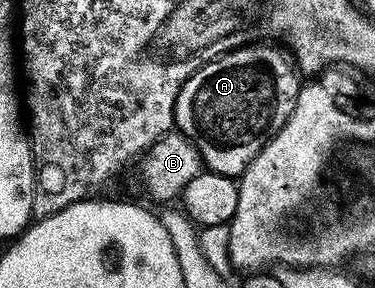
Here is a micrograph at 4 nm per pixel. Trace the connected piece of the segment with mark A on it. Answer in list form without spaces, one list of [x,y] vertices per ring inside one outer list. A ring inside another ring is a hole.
[[[245,45],[232,49],[228,53],[223,53],[222,56],[215,57],[214,60],[198,68],[180,87],[180,91],[176,95],[176,107],[174,108],[174,129],[197,144],[198,154],[202,156],[203,166],[211,173],[219,173],[225,177],[235,179],[241,177],[242,172],[256,159],[258,152],[266,146],[266,142],[277,133],[280,127],[284,127],[284,123],[290,118],[292,111],[296,107],[296,99],[300,88],[300,80],[298,81],[298,77],[300,78],[299,70],[285,52],[282,54],[274,45]]]

